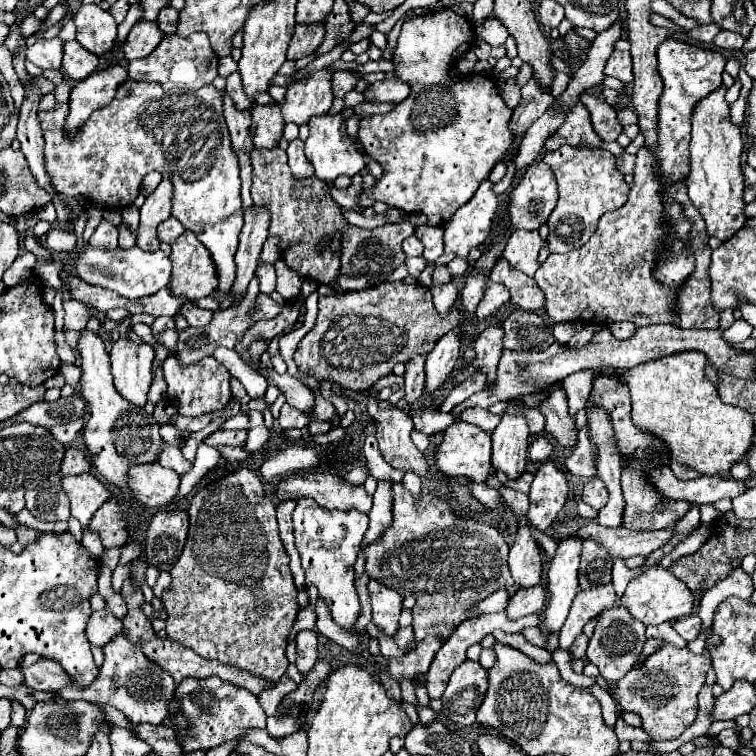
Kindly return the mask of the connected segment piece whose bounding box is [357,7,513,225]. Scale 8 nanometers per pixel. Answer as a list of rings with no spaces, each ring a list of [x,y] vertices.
[[[449,7],[403,23],[393,55],[393,75],[409,83],[411,93],[389,113],[363,117],[359,123],[357,137],[363,151],[383,167],[383,177],[361,193],[363,207],[383,201],[407,213],[423,211],[429,225],[443,225],[507,155],[513,143],[509,129],[513,111],[501,99],[495,81],[489,75],[459,79],[449,75],[457,59],[471,49],[473,35],[471,21]]]

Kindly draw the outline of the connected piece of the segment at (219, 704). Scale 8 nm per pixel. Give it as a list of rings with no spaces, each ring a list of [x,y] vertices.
[[[217,677],[209,679],[185,679],[177,687],[177,699],[181,701],[181,711],[187,723],[177,723],[179,727],[187,727],[189,737],[185,741],[185,753],[197,751],[197,749],[211,749],[221,743],[227,743],[241,735],[247,727],[265,727],[267,715],[263,713],[261,705],[257,703],[257,697],[241,687],[235,687],[233,683],[225,683]]]

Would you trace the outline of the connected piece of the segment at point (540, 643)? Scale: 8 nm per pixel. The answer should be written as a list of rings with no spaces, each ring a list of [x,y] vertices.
[[[538,627],[526,628],[523,631],[523,636],[528,642],[541,648],[546,646],[547,635],[545,631],[542,633]]]

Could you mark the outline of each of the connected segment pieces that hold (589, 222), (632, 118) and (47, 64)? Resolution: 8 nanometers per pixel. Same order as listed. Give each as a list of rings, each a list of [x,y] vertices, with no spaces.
[[[559,147],[557,151],[545,153],[543,161],[553,169],[557,185],[559,185],[559,201],[553,209],[553,215],[549,215],[549,237],[545,239],[551,253],[567,253],[571,249],[579,249],[589,241],[589,237],[595,233],[597,221],[603,213],[613,211],[621,207],[629,195],[629,183],[623,179],[619,169],[615,167],[615,155],[605,149],[589,149],[589,147]]]
[[[619,107],[617,109],[617,119],[623,125],[633,125],[633,123],[637,123],[637,113],[631,107]]]
[[[37,39],[35,45],[27,47],[27,59],[41,69],[59,69],[63,57],[63,41],[55,39]]]

